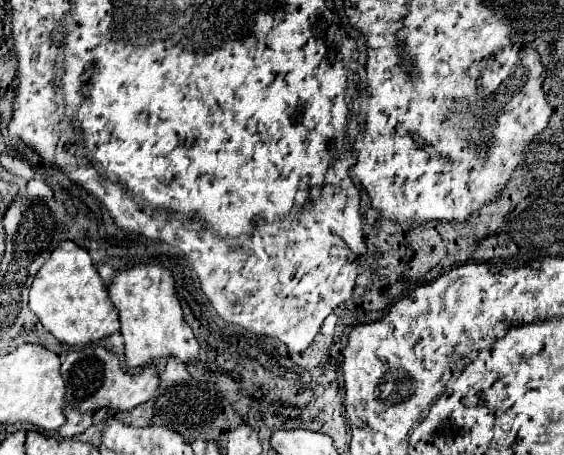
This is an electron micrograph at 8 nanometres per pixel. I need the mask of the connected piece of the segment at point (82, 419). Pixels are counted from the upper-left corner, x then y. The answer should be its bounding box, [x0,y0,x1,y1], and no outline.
[58,407,92,439]

